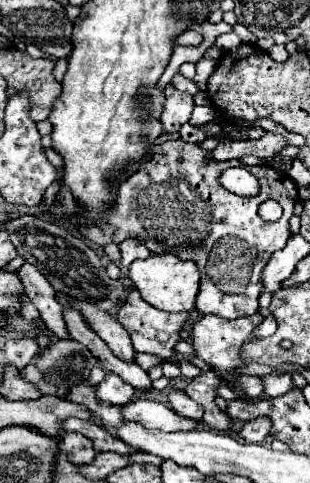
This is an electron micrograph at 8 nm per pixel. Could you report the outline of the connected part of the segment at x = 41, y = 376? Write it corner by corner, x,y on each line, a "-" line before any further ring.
58,340
52,342
44,354
40,354
40,358
30,360
30,364
26,368
22,368
20,378
24,382
32,382
44,396
58,396
60,400
64,400
68,396
68,390
82,384
88,376
92,366
96,366
98,360
90,354
90,350
82,344
78,344
76,340

